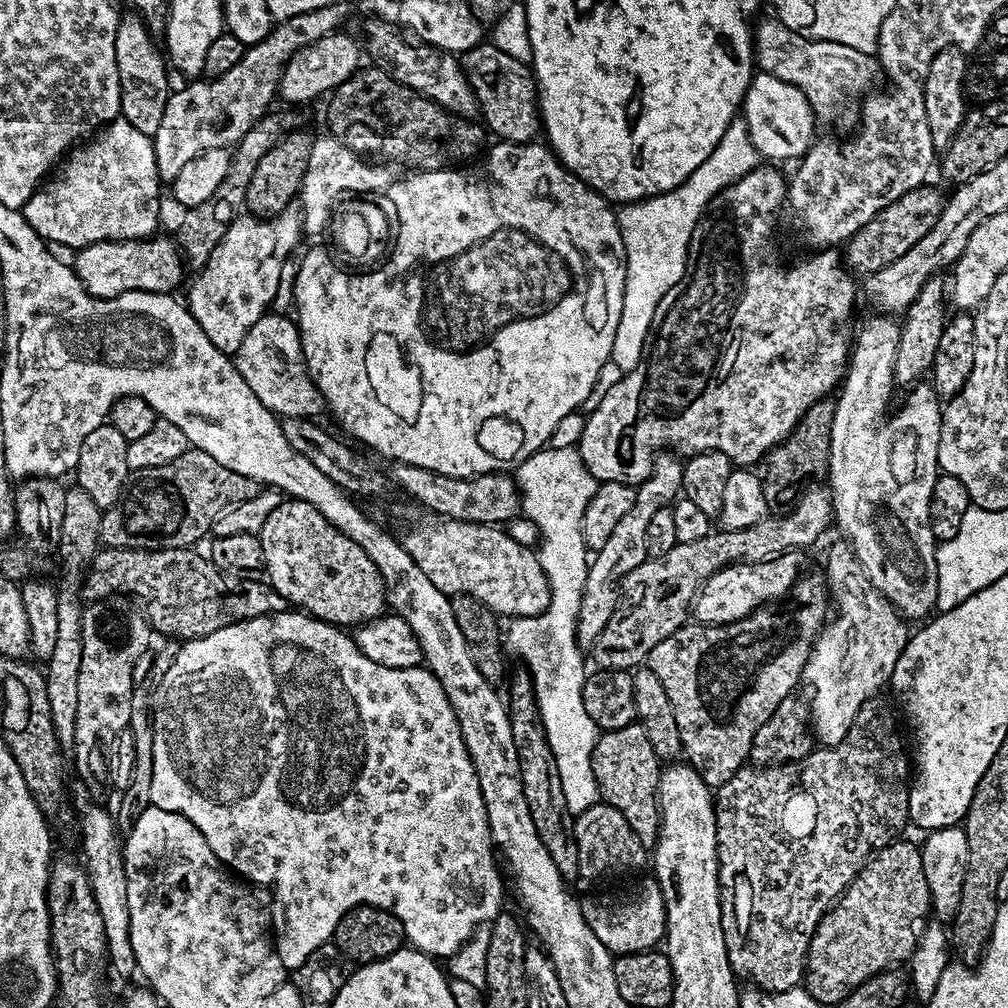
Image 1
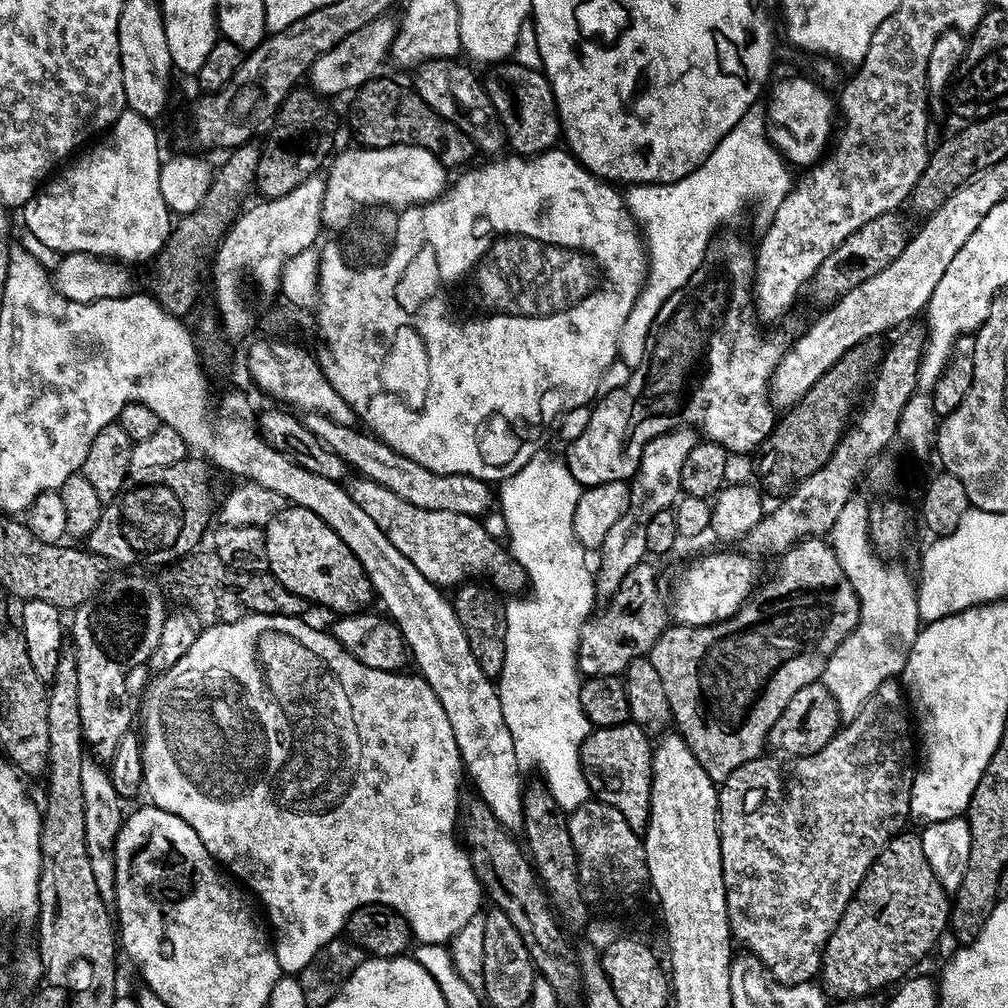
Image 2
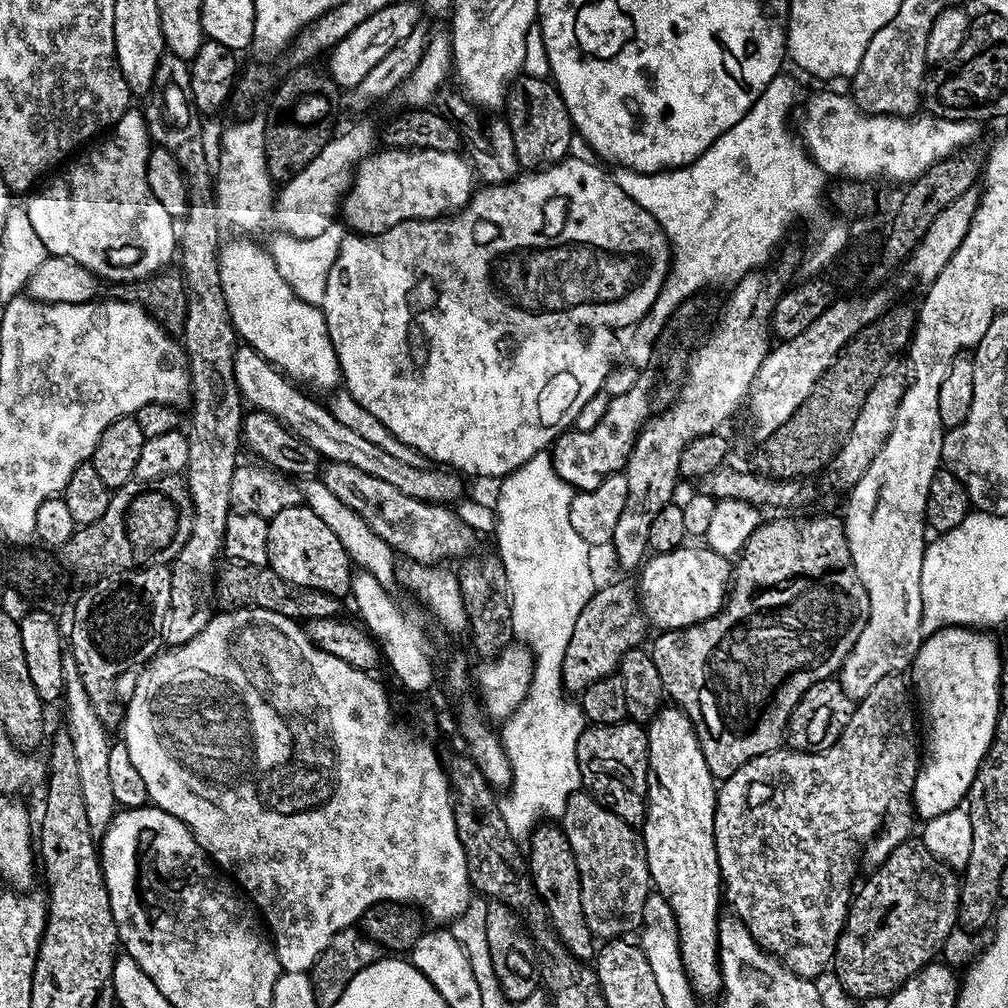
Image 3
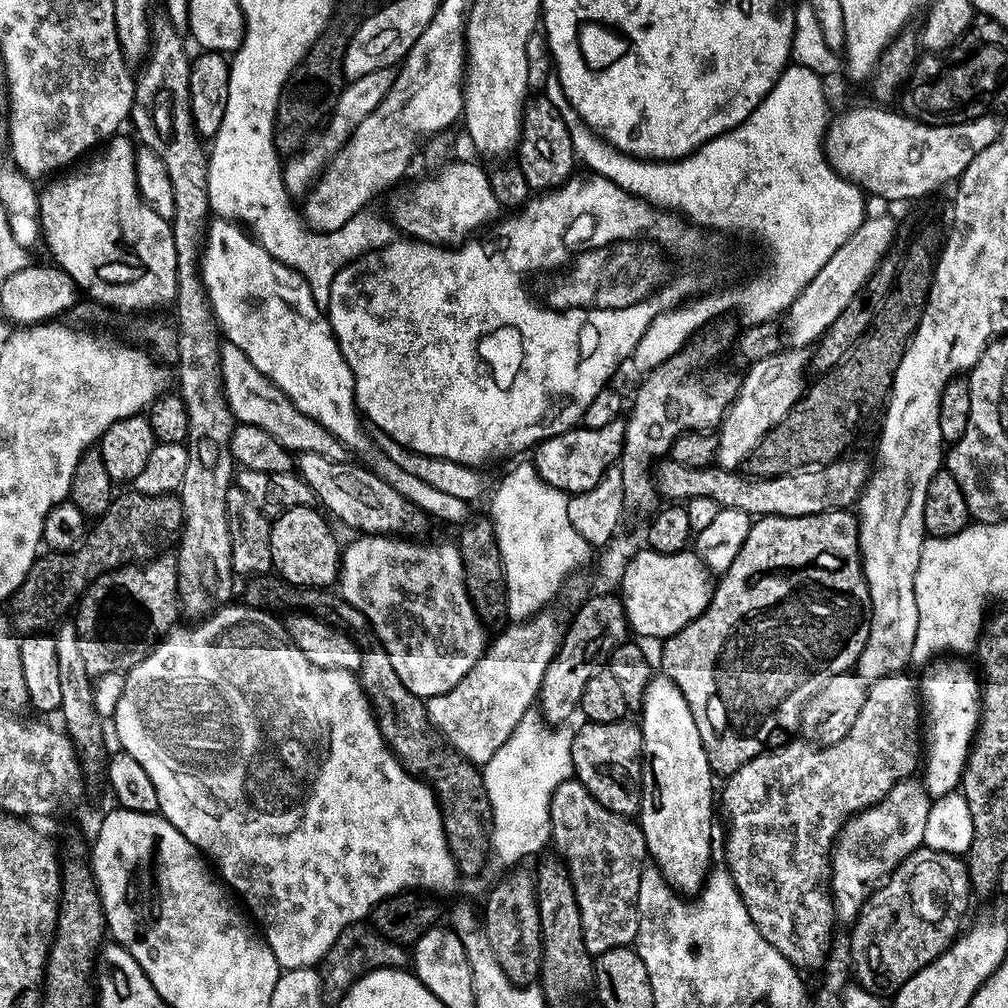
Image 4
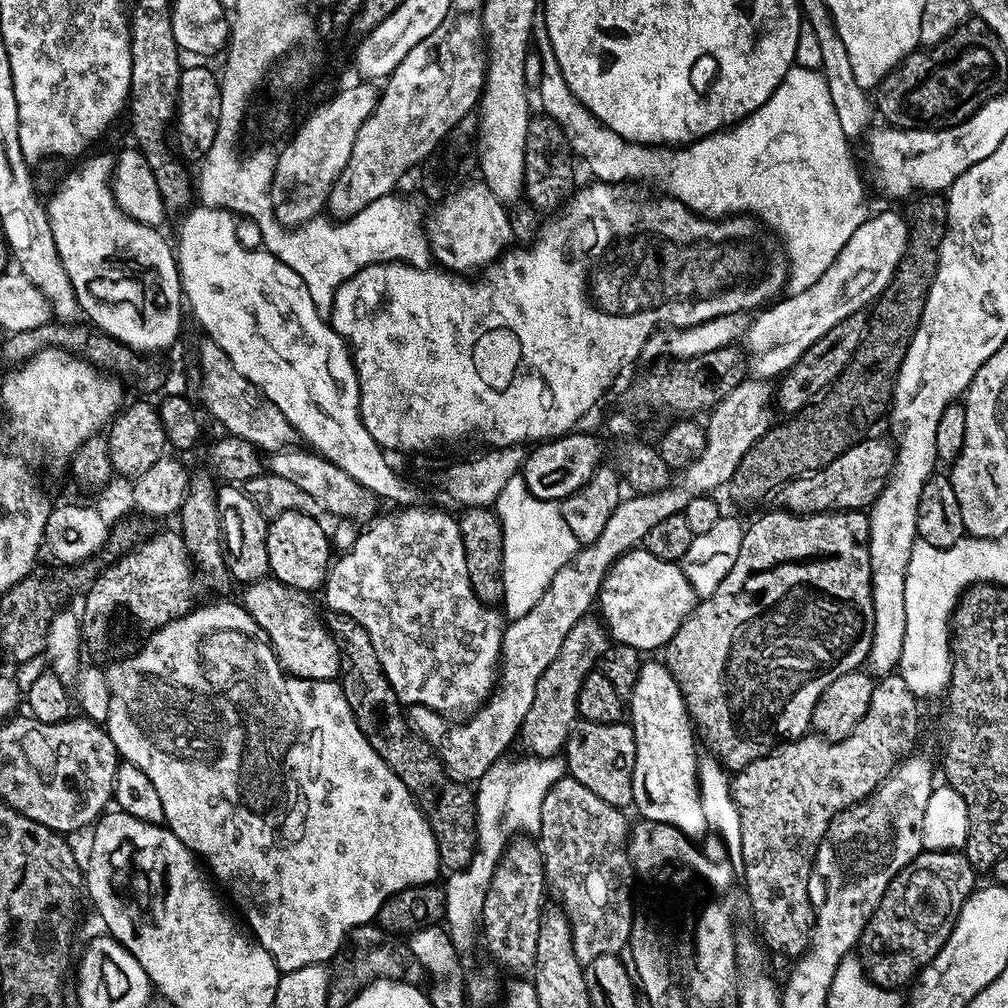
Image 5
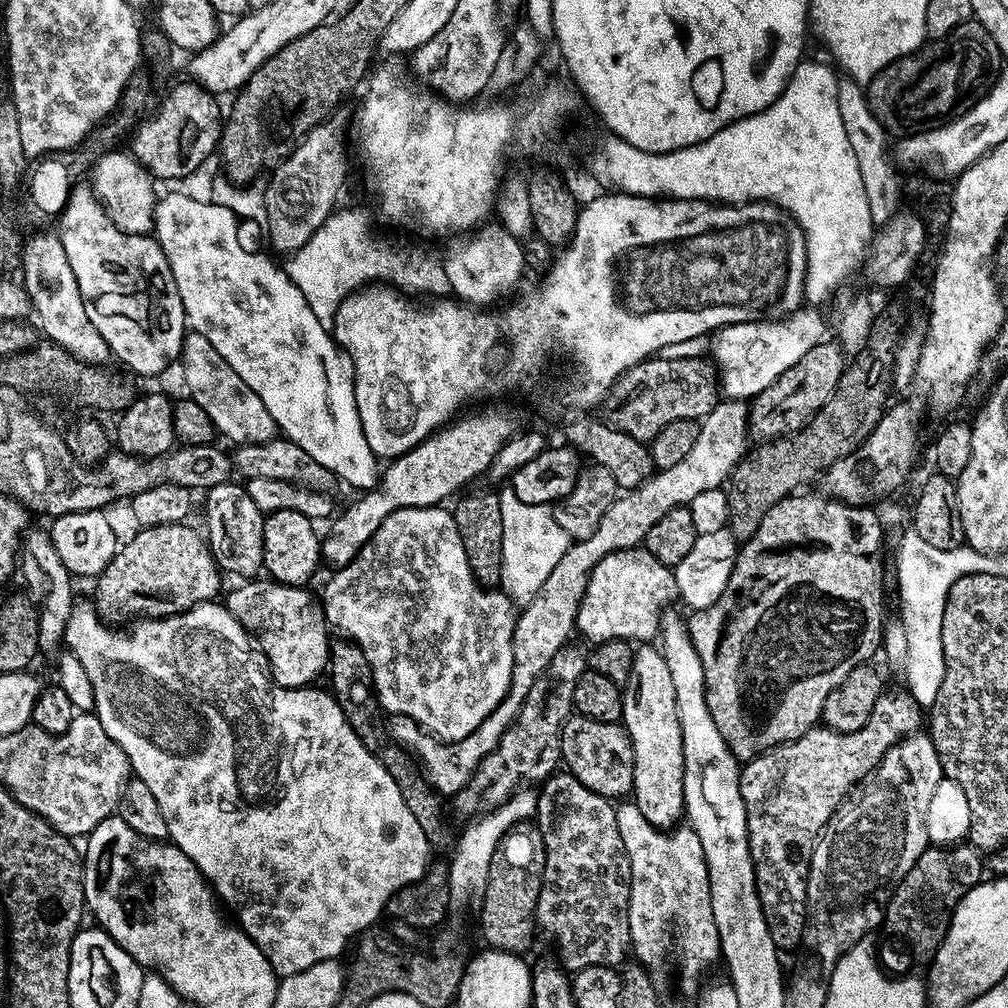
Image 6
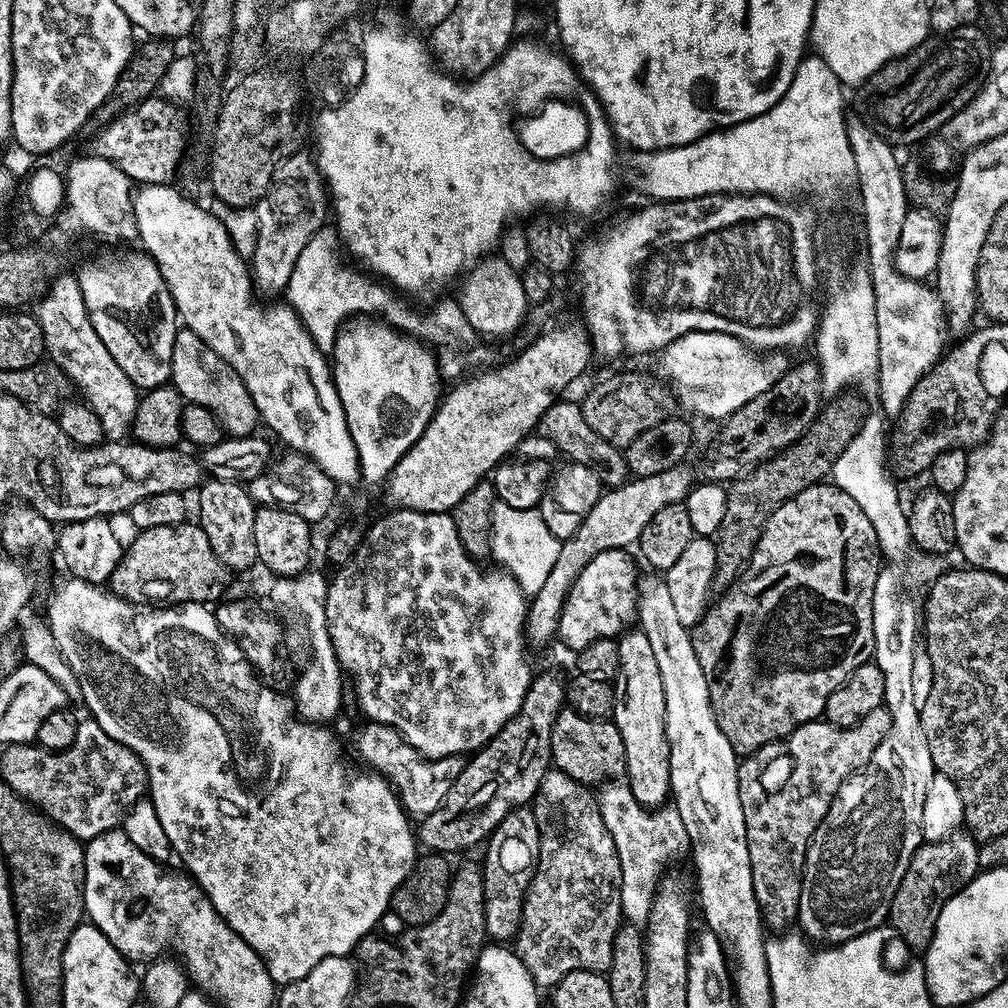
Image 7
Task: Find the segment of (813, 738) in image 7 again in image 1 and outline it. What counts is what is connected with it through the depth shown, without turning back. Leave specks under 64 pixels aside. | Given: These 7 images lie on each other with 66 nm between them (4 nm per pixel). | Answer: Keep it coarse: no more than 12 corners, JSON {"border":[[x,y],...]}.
{"border":[[867,700],[846,738],[718,790],[730,966],[801,987],[829,908],[908,818]]}

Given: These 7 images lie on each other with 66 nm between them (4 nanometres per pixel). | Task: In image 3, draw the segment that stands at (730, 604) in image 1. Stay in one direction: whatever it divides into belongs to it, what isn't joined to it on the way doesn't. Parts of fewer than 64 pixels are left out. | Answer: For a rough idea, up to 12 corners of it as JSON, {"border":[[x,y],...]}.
{"border":[[685,546],[643,561],[640,607],[660,630],[724,607],[729,557]]}

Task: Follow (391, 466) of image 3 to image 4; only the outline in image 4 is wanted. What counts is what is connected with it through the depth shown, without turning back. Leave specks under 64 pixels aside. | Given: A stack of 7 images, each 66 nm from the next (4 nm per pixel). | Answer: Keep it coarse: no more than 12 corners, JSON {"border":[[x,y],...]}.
{"border":[[220,345],[221,378],[239,423],[293,453],[331,460],[345,445],[290,402],[238,350]]}

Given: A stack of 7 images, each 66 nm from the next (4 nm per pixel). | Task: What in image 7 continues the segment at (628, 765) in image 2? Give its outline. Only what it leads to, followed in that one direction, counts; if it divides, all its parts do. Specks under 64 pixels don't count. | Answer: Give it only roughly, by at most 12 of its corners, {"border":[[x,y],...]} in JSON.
{"border":[[568,706],[554,722],[551,763],[581,784],[625,775],[611,719]]}

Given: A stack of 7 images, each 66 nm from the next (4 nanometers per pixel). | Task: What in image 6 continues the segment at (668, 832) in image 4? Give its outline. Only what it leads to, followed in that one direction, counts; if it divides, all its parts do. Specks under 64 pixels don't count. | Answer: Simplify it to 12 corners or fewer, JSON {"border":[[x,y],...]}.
{"border":[[648,642],[623,685],[631,795],[646,822],[684,816],[674,678]]}

